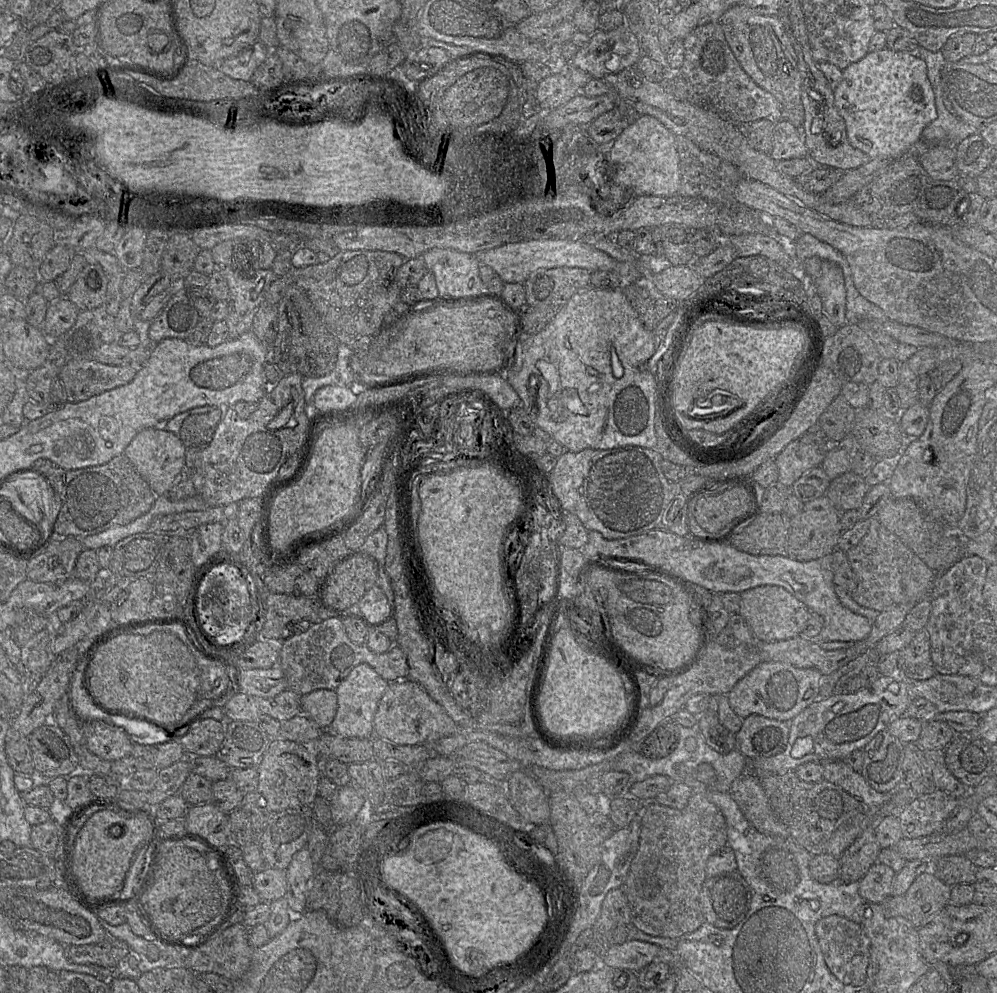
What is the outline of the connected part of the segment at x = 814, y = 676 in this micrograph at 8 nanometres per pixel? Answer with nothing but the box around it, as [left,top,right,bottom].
[727,662,823,721]

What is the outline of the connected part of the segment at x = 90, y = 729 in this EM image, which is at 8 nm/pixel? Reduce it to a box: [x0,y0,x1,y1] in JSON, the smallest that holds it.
[83,724,132,761]

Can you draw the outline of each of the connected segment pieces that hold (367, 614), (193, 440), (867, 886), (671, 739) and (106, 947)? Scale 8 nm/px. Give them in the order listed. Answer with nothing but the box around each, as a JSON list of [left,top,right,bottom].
[[350,564,393,622],[177,407,222,450],[859,862,896,903],[639,717,679,758],[66,937,129,969]]

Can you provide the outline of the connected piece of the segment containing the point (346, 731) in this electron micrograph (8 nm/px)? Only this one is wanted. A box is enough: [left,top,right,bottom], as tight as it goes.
[324,663,388,738]

